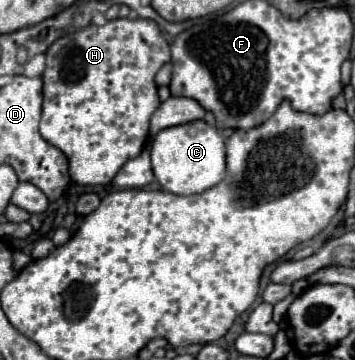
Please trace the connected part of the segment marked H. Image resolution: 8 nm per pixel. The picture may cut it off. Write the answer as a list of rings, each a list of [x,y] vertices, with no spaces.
[[[119,18],[119,20],[109,20],[105,26],[95,26],[95,24],[89,24],[73,34],[67,34],[59,40],[55,40],[49,50],[45,52],[47,56],[47,68],[43,72],[43,116],[41,116],[41,124],[39,124],[39,130],[41,130],[41,136],[53,144],[55,148],[59,148],[67,158],[69,158],[69,174],[71,178],[81,184],[81,186],[97,186],[97,184],[109,184],[113,180],[113,176],[119,172],[119,168],[131,160],[133,156],[139,156],[143,146],[145,146],[145,140],[149,136],[149,120],[153,116],[153,112],[159,108],[161,100],[157,96],[157,84],[155,84],[155,74],[157,70],[169,62],[169,44],[167,40],[161,36],[159,32],[159,26],[153,22],[153,20],[129,20],[129,18]]]

